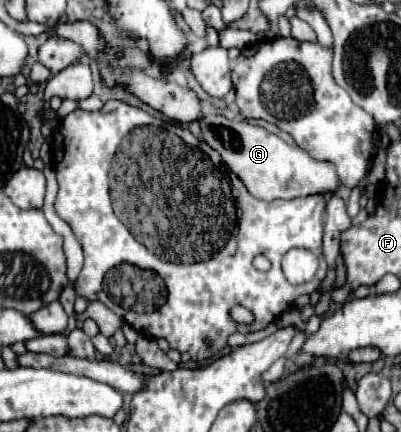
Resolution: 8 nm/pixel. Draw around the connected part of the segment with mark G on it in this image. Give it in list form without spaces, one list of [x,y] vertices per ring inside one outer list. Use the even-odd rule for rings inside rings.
[[[202,115],[200,119],[202,139],[214,151],[218,151],[224,163],[230,167],[234,175],[246,185],[246,189],[264,201],[274,199],[294,199],[312,193],[326,193],[338,189],[336,169],[328,161],[316,161],[308,157],[300,147],[292,147],[284,143],[280,137],[268,133],[258,125],[250,125],[246,121],[230,121],[222,115]]]

